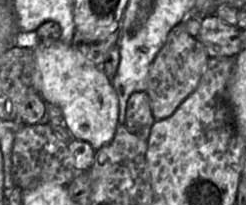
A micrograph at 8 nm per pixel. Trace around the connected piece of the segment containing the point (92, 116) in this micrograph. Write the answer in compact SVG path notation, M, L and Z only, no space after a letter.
M61 40L34 48L33 86L45 102L58 105L73 137L91 144L96 151L110 143L119 125L119 100L112 81L72 44Z

